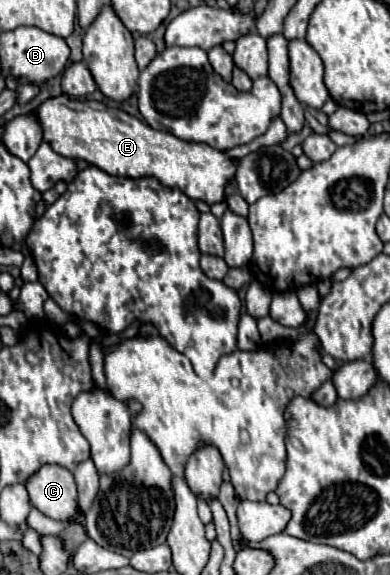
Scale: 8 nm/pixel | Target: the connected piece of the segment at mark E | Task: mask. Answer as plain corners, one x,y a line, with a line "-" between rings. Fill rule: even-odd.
61,95
39,105
35,115
43,125
45,141
49,141
59,155
83,159
109,175
129,179
155,177
161,185
181,189
189,199
205,201
207,205
223,203
225,185
235,183
237,161
223,151
205,143
177,139
169,131
157,131
123,109
111,109
99,101
79,101

